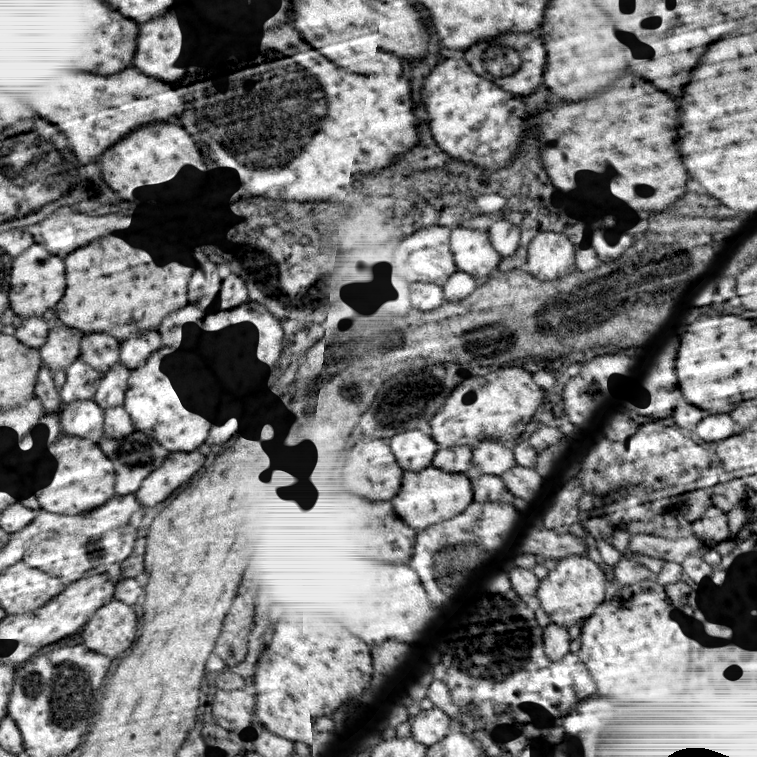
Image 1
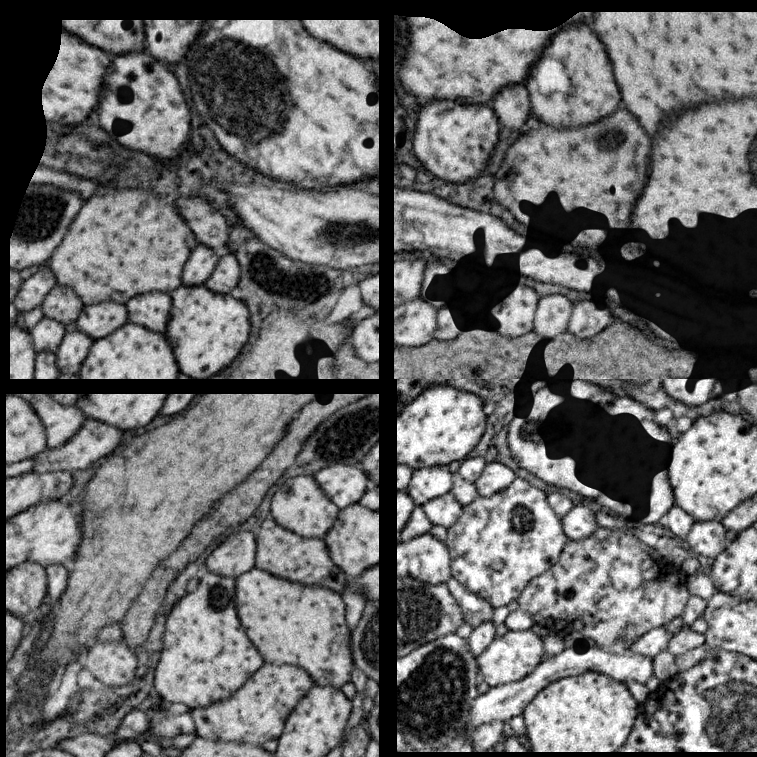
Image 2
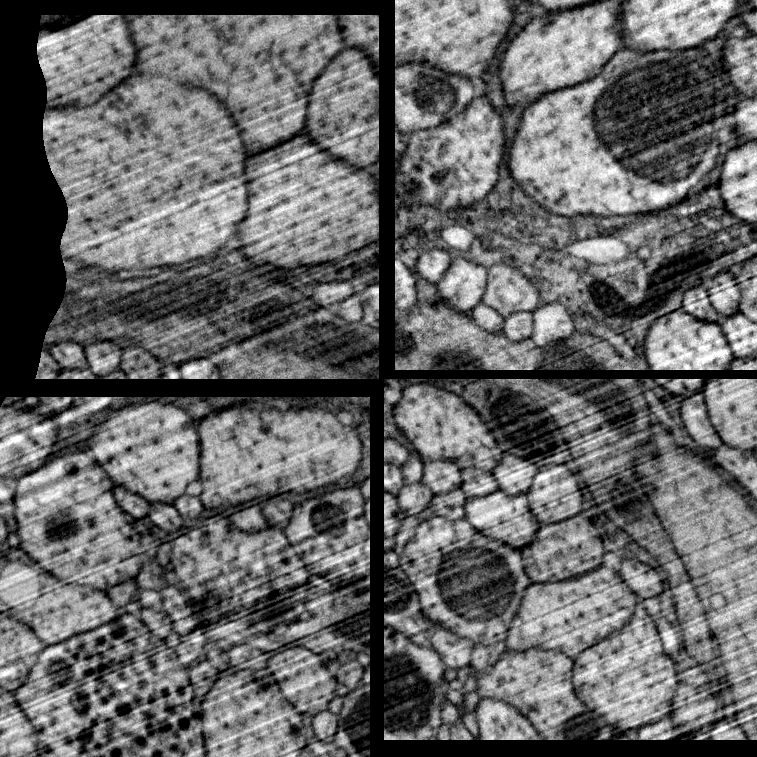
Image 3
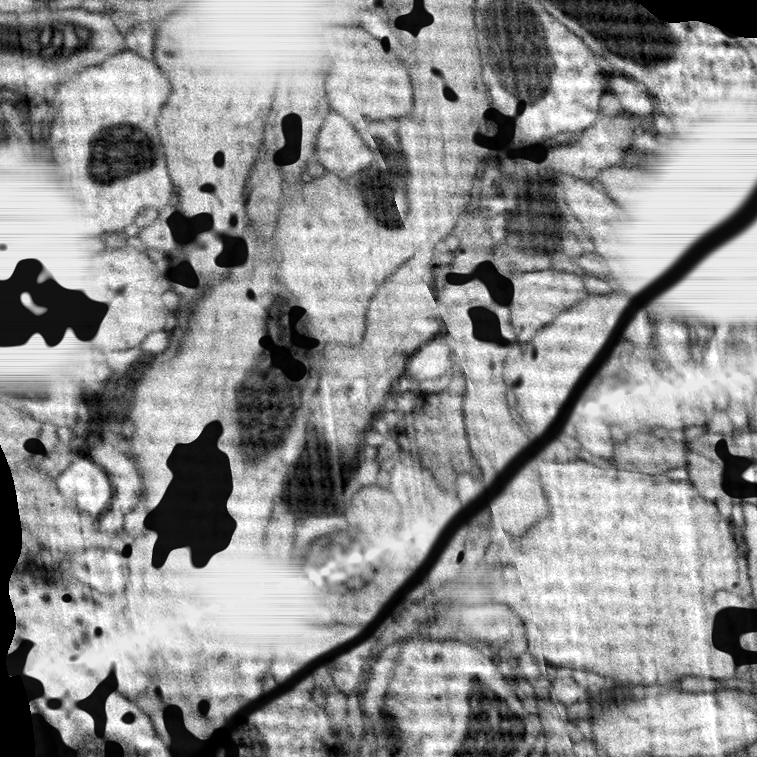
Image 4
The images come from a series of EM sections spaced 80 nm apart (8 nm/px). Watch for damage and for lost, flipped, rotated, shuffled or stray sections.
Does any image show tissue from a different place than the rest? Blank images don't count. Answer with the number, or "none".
4

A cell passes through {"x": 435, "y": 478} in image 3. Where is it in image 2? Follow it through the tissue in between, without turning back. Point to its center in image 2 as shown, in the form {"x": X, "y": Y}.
{"x": 430, "y": 482}

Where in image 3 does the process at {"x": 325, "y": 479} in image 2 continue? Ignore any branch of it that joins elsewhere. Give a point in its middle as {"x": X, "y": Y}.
{"x": 514, "y": 475}

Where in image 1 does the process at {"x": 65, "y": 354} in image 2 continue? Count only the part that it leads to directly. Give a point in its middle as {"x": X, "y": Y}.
{"x": 109, "y": 394}

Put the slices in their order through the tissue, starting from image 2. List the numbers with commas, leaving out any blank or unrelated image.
2, 1, 3

